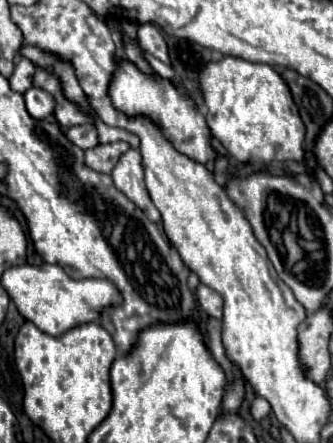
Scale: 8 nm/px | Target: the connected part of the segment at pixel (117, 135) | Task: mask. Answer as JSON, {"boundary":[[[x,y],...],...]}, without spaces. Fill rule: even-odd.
{"boundary":[[[97,121],[95,123],[97,131],[99,131],[99,143],[113,143],[113,141],[127,141],[131,147],[137,147],[139,145],[139,139],[131,133],[127,133],[125,129],[113,129],[113,127],[107,127],[105,123]]]}

